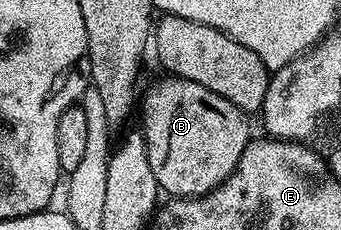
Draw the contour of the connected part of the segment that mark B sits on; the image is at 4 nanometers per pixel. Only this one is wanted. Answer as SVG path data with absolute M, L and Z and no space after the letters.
M171 75L165 76L165 81L160 81L152 90L149 91L145 101L143 98L142 107L144 105L144 126L142 132L144 135L144 142L148 144L148 158L150 159L150 167L154 171L156 181L160 184L161 190L165 194L171 195L173 198L178 197L204 197L206 194L217 189L224 183L229 175L238 167L238 163L242 159L242 155L246 151L250 140L248 134L248 121L243 109L239 109L234 103L230 103L230 99L222 99L222 95L218 95L214 91L210 91L206 87L202 87L202 83L194 83L190 79L182 79L181 77L173 77Z

